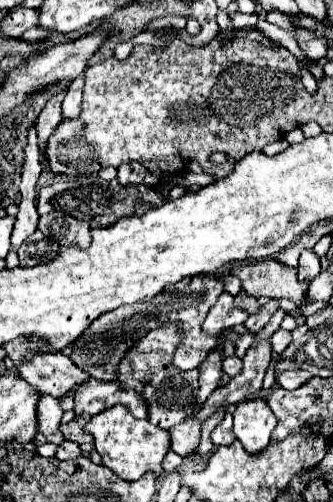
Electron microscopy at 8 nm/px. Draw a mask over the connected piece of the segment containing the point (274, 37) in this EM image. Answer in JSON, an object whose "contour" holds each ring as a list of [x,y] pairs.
{"contour":[[[261,19],[258,20],[256,28],[259,29],[259,31],[261,31],[266,37],[269,37],[271,41],[287,48],[299,61],[306,65],[310,70],[310,67],[312,66],[314,61],[308,58],[303,53],[291,34],[281,29],[280,27]]]}

